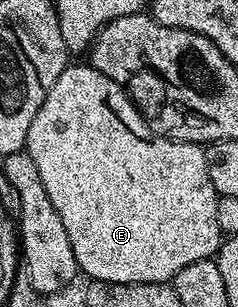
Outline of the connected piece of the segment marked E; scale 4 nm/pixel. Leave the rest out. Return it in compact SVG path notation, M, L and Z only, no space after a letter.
M69 64L54 80L54 88L46 92L46 100L42 100L42 108L34 116L28 133L26 152L34 165L38 167L38 176L42 176L42 184L46 184L46 196L50 196L50 204L54 204L54 212L58 212L62 225L66 227L66 236L70 236L70 248L74 248L74 260L79 273L89 274L89 279L97 282L166 282L171 283L172 277L186 264L194 264L203 258L212 258L220 249L222 235L218 228L218 197L214 184L210 184L210 172L206 172L205 147L195 142L176 142L172 138L164 138L155 134L144 123L144 117L136 111L136 106L127 92L114 80L110 80L102 72L98 72L90 64L76 66Z

